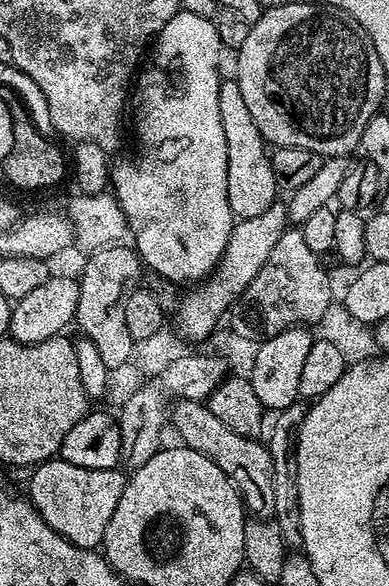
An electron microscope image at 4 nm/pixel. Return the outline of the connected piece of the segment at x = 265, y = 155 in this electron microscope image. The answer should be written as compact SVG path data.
M237 80L222 81L220 87L220 123L224 123L224 139L228 143L228 203L232 207L235 218L248 218L263 215L264 211L272 207L280 190L276 179L272 175L268 143L260 135L256 123L252 123L252 115L248 111L248 103L240 91Z

